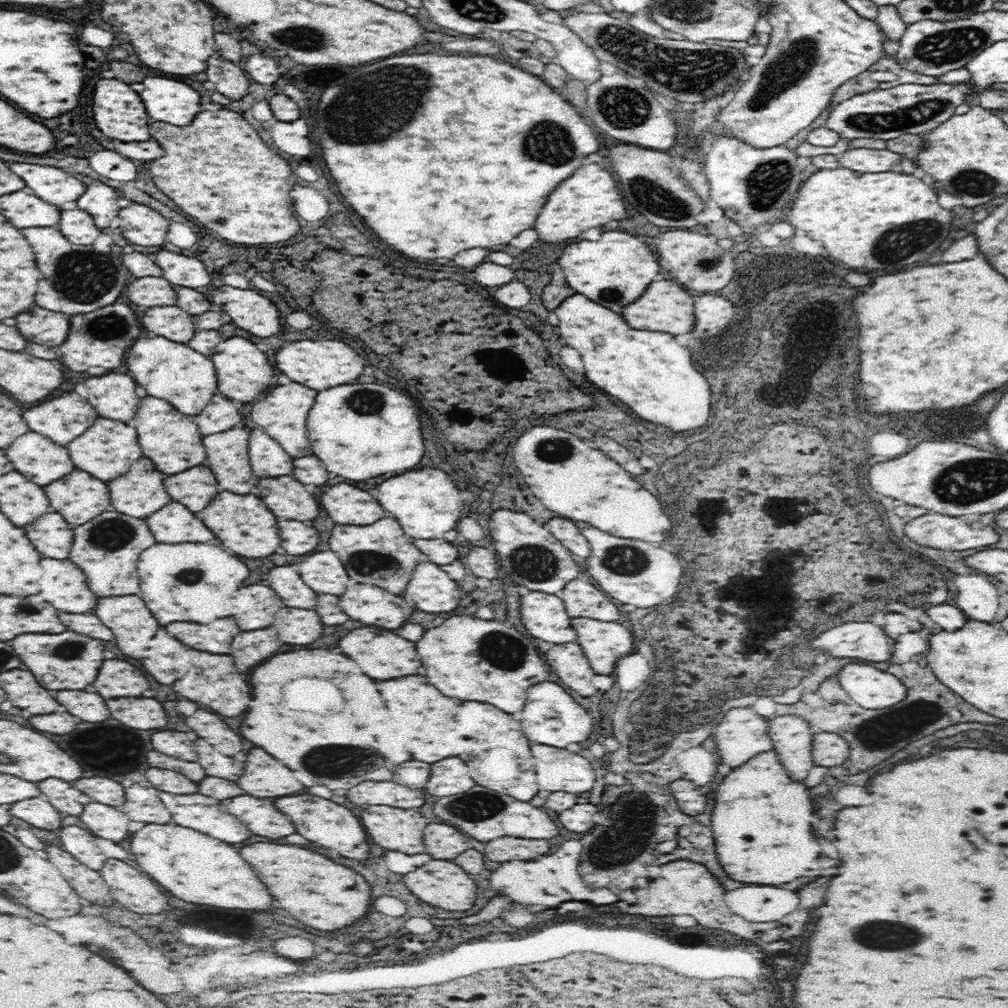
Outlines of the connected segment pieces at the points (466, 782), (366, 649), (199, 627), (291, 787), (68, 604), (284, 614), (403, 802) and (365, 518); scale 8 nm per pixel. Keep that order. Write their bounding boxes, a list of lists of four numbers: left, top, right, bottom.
[[424,758,474,798],[340,626,420,680],[166,618,240,654],[236,748,302,798],[40,558,96,614],[274,608,324,644],[348,782,424,808],[320,482,386,526]]

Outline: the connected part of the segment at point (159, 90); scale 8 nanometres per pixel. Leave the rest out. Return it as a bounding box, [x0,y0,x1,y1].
[140,78,202,126]

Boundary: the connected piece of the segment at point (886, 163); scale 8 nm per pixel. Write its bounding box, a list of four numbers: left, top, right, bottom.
[840,148,906,172]

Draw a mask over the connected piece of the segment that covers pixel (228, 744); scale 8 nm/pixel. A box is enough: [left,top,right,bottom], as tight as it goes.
[186,710,242,756]

